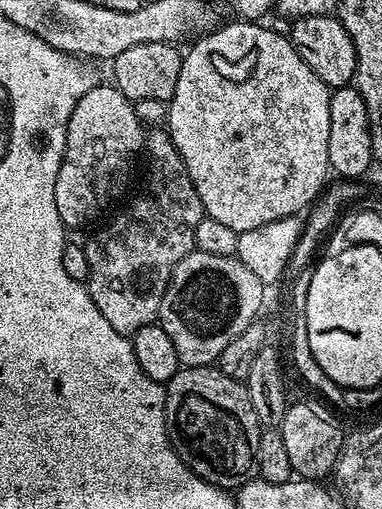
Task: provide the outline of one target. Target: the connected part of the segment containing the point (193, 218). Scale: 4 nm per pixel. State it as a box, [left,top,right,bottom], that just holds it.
[85,128,203,335]

